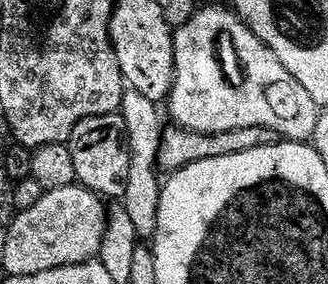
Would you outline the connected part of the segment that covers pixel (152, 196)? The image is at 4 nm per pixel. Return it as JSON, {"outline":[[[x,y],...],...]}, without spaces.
{"outline":[[[128,89],[123,95],[121,113],[125,120],[127,139],[129,140],[129,188],[121,199],[125,212],[129,212],[133,220],[133,228],[137,228],[140,239],[154,239],[157,228],[157,212],[159,197],[163,191],[161,171],[159,169],[159,153],[165,123],[159,115],[160,107],[153,100],[146,99],[141,93]]]}

